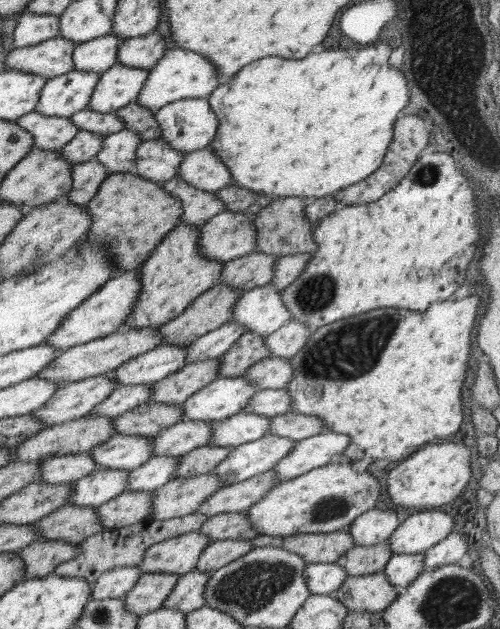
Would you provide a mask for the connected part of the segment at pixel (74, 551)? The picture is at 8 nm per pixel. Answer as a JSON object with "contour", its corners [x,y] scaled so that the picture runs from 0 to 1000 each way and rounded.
{"contour":[[[120,859],[68,860],[32,882],[48,893],[52,921],[92,917],[106,911],[122,895],[142,890],[158,881],[154,862],[122,862]]]}

